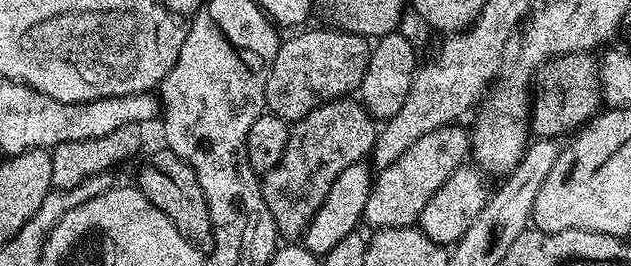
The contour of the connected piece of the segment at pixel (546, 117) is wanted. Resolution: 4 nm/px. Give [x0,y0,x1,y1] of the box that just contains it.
[530,53,603,138]

